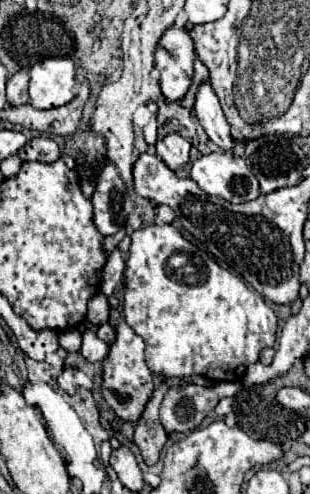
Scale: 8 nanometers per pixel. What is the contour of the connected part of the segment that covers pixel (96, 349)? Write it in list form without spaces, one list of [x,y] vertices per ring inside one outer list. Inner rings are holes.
[[[85,329],[85,331],[83,331],[81,355],[83,355],[87,361],[101,361],[101,359],[105,359],[107,351],[109,351],[107,343],[103,343],[103,341],[95,335],[95,331],[91,331],[91,329]]]

